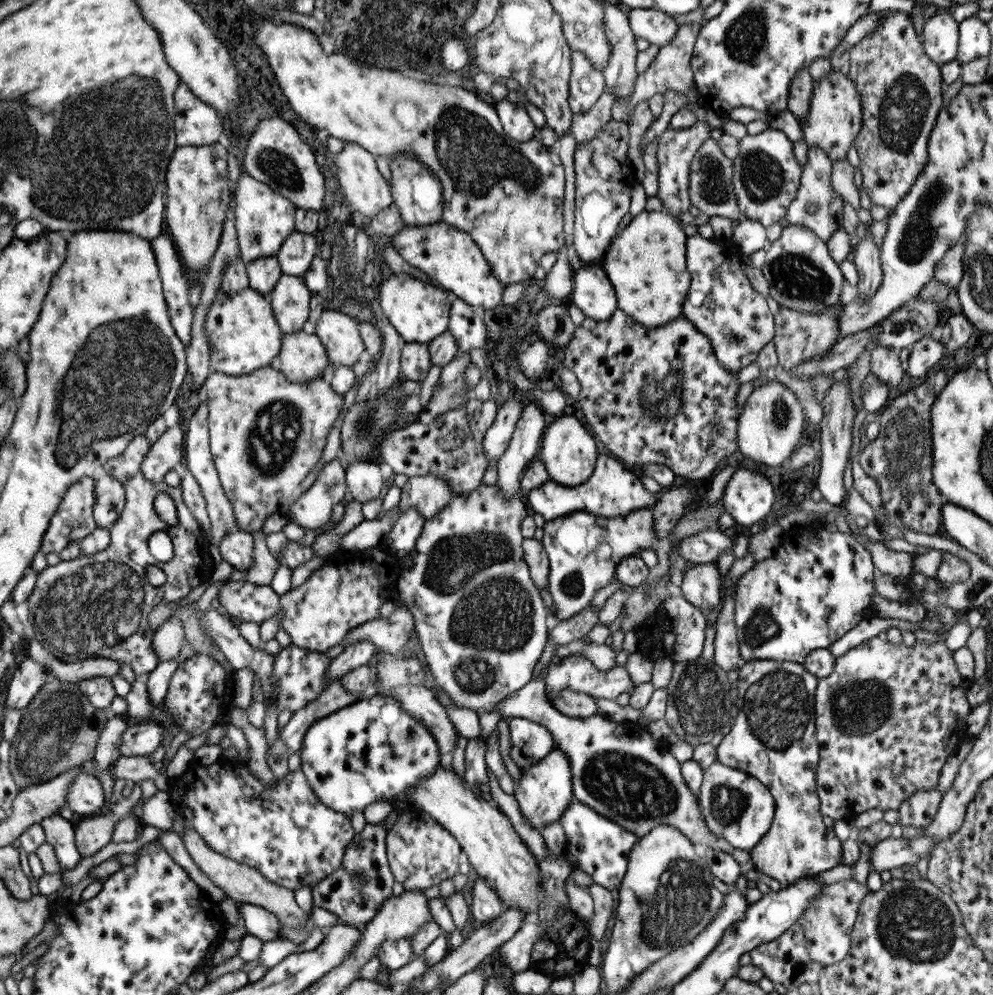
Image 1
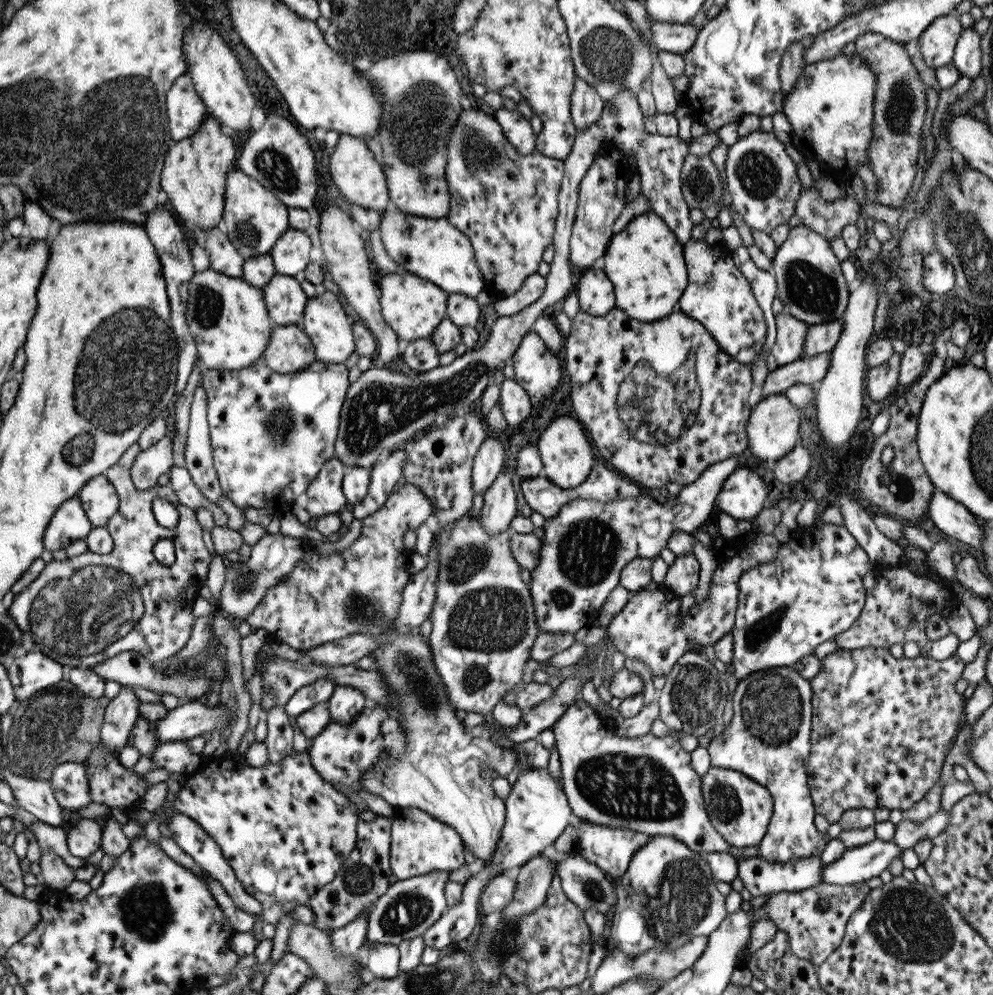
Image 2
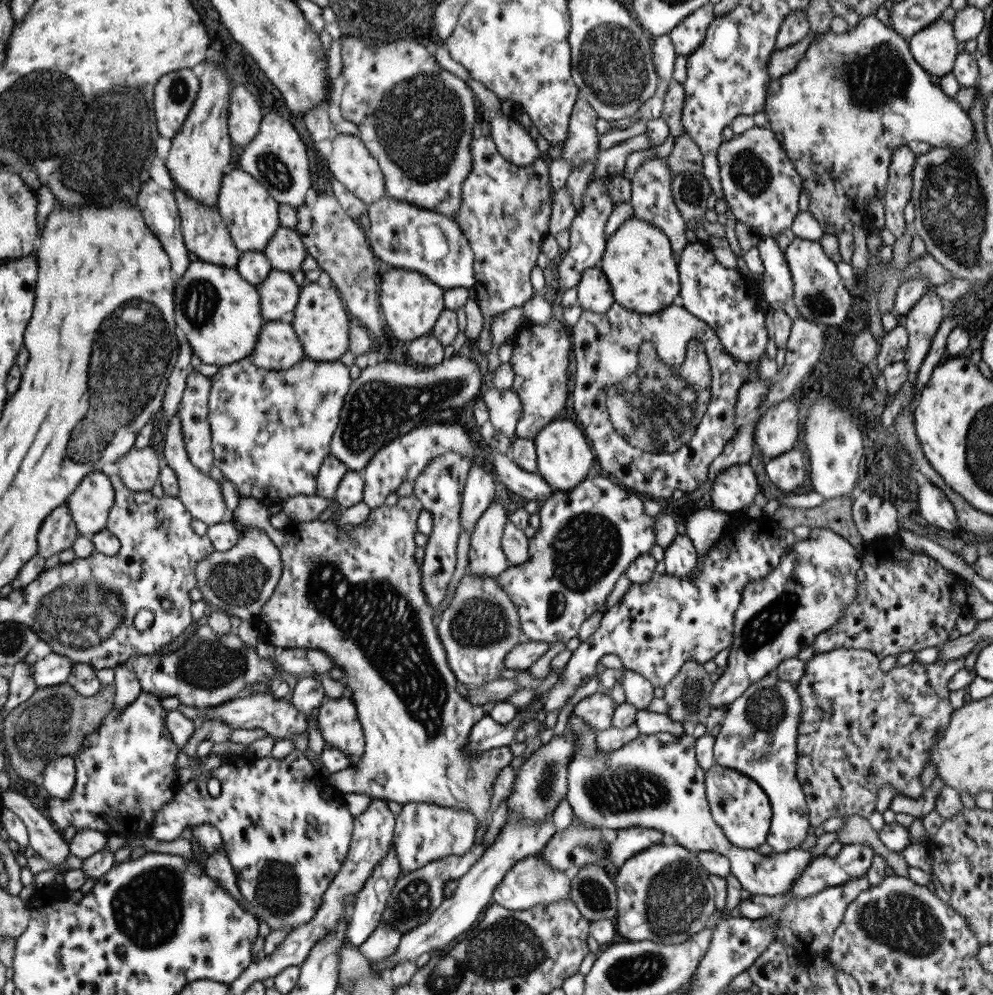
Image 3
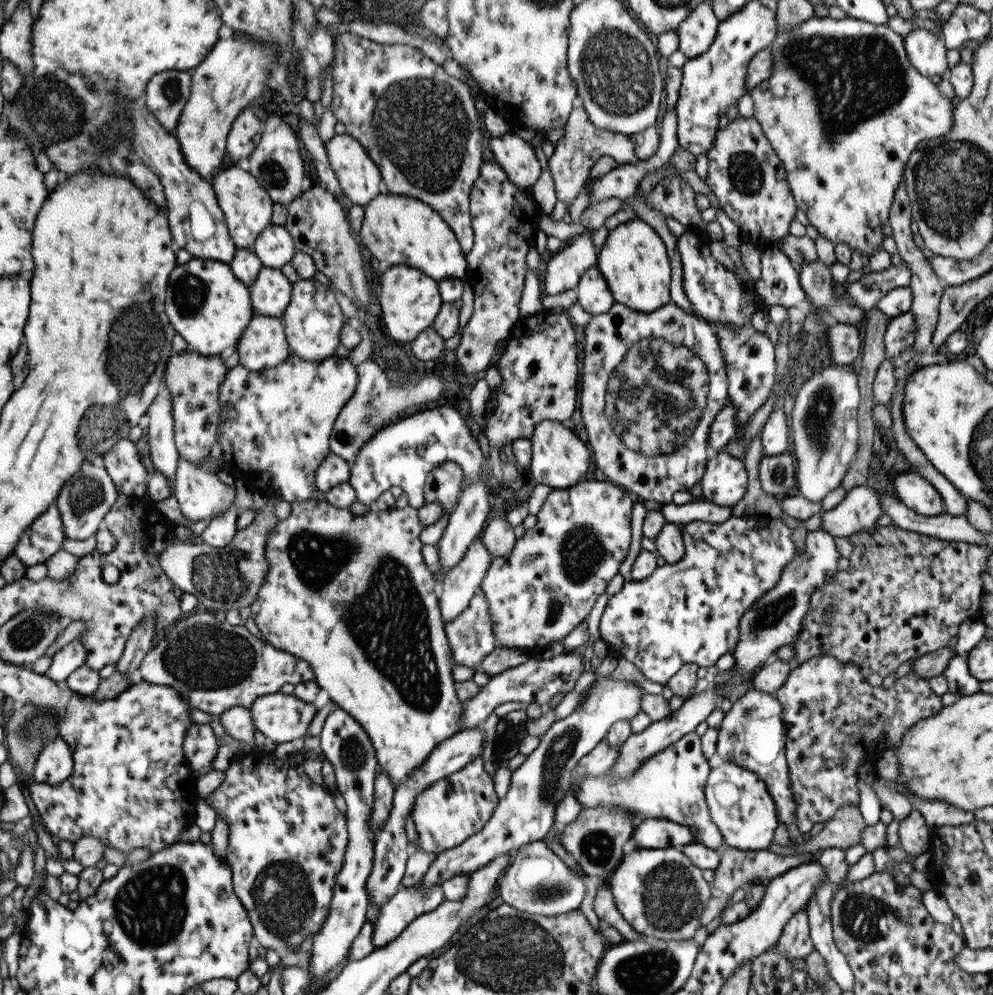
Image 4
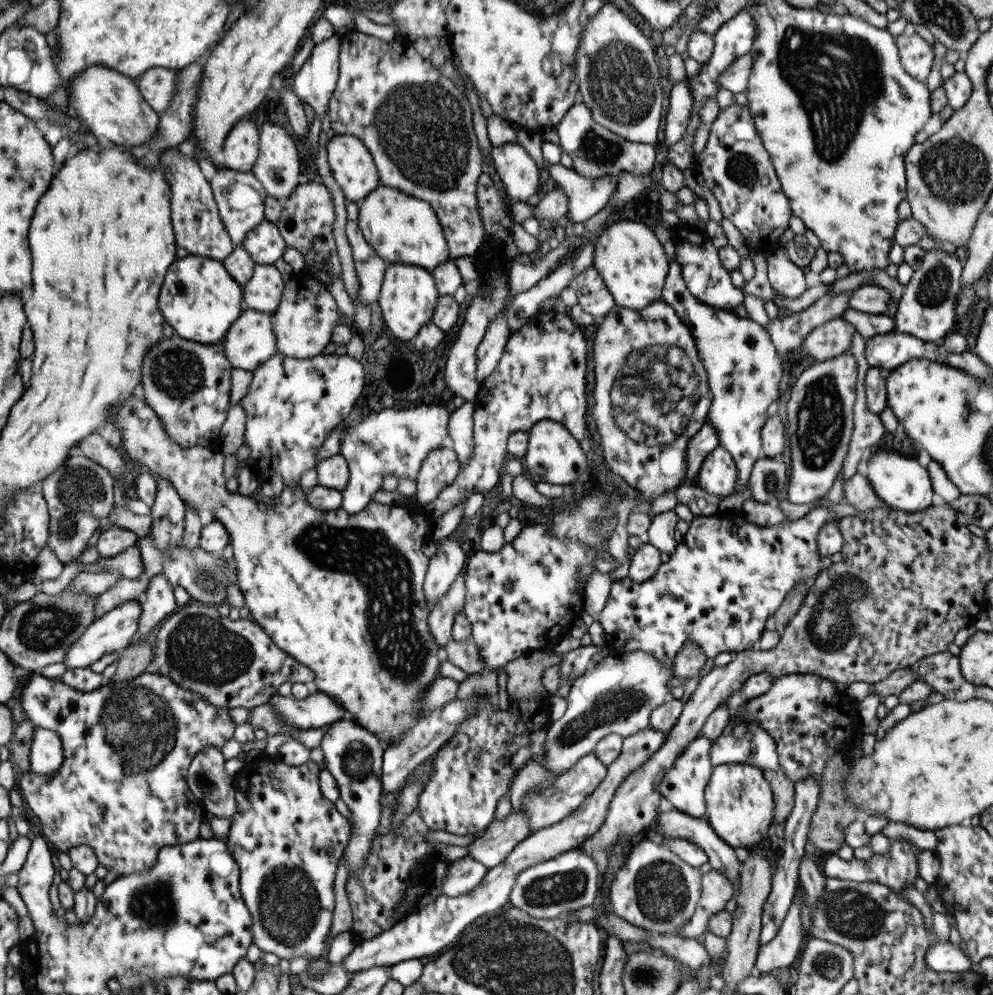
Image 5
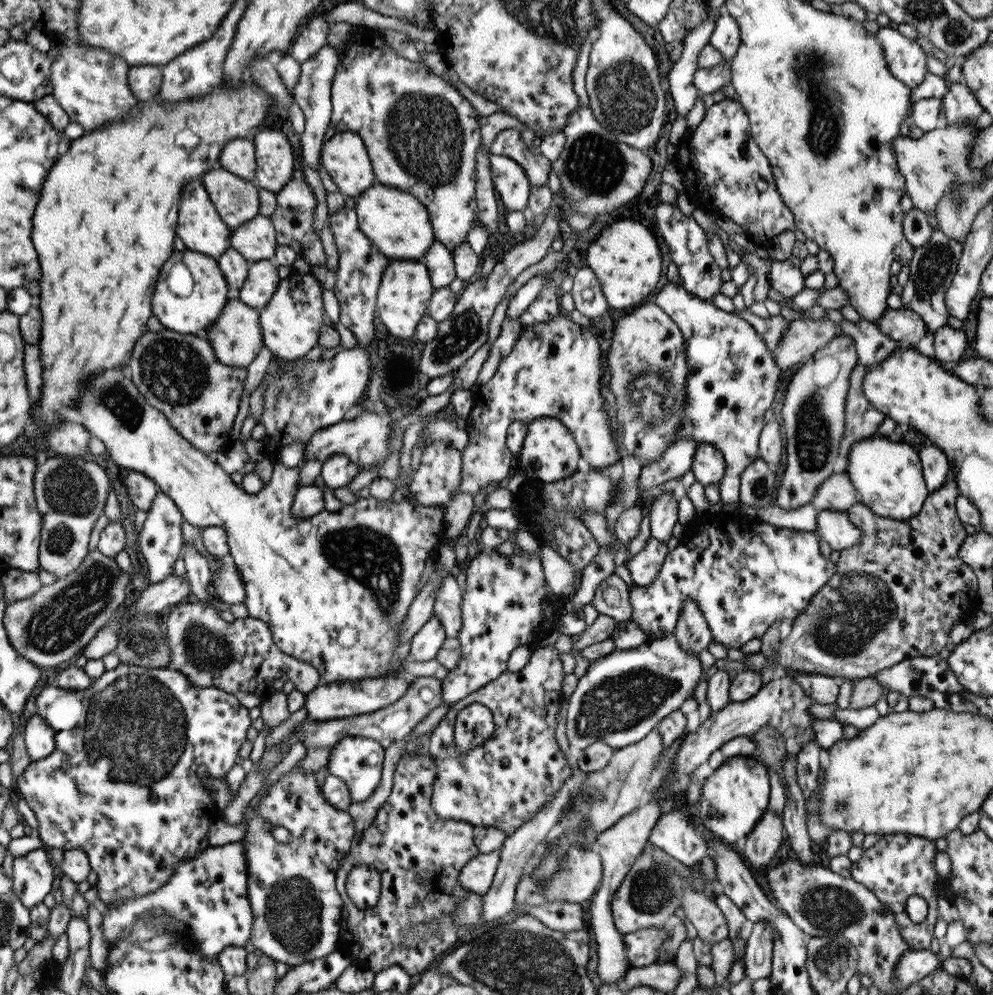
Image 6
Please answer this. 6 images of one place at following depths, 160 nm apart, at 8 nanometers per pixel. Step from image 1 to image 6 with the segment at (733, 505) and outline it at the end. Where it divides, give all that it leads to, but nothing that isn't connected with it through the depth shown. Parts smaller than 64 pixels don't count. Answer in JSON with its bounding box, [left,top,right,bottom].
[690,441,725,486]

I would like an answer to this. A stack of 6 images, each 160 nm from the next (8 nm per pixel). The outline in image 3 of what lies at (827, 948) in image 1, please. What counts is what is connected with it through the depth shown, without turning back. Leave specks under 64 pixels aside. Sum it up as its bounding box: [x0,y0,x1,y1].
[736,876,870,955]

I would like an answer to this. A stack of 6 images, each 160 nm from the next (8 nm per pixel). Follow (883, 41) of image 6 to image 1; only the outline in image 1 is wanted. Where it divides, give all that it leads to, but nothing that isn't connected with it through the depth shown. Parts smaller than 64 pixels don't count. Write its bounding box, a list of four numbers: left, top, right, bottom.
[923,10,958,65]

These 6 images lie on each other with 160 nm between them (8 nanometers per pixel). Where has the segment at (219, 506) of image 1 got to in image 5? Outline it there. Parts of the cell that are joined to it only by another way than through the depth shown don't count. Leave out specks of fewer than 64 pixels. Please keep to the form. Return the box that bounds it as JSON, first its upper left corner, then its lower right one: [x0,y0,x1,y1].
[140,335,231,449]

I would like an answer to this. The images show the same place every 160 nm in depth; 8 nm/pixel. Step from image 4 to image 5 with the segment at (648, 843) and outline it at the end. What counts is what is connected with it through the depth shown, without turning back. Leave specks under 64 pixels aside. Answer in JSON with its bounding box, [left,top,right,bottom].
[655,811,740,894]

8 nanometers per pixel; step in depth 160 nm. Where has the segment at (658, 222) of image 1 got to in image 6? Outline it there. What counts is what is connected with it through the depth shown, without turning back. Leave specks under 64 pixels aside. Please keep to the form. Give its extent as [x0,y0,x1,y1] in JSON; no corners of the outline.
[585,220,661,309]

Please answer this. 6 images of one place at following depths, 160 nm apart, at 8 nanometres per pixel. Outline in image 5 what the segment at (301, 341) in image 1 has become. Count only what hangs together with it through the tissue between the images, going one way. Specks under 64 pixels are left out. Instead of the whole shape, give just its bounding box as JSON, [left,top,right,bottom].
[221,307,276,370]

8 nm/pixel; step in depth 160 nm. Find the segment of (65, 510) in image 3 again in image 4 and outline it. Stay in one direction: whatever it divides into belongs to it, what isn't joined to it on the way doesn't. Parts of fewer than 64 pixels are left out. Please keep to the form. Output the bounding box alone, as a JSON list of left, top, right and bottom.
[14,504,66,566]

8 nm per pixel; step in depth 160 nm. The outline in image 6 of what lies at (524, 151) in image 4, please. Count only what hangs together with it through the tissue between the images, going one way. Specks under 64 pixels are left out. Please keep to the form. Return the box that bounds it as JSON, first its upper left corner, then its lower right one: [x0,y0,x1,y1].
[489,153,529,211]

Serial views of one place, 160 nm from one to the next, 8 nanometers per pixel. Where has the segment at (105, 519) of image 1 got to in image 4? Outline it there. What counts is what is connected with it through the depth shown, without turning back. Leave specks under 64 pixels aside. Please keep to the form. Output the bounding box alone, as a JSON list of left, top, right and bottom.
[56,461,115,540]

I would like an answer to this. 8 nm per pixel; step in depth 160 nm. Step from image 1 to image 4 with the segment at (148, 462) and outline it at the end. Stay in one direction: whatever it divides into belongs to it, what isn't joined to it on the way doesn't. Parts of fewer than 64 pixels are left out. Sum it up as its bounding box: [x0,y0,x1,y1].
[98,438,150,497]

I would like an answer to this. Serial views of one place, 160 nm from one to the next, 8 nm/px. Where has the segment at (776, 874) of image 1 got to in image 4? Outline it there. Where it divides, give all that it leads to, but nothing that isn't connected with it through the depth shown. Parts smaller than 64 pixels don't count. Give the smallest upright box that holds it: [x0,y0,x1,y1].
[716,688,795,824]

